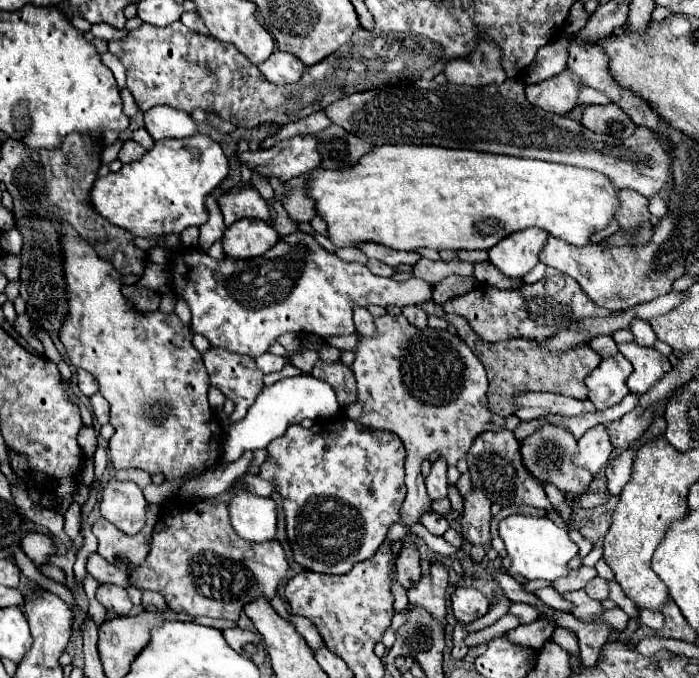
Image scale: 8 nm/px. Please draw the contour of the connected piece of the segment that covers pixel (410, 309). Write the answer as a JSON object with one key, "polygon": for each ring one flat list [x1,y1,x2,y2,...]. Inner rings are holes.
{"polygon":[[408,305,408,307,402,309,402,313,406,315,406,319,408,319,414,327,424,329,424,327,428,325,428,313,426,313,422,307,418,307,418,305]]}

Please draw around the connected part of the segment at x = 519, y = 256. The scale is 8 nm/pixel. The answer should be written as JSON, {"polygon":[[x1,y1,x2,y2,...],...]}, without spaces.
{"polygon":[[530,227,526,231,516,231,488,251,490,263,506,277,522,279,540,261,538,255,546,239,548,233,544,229]]}

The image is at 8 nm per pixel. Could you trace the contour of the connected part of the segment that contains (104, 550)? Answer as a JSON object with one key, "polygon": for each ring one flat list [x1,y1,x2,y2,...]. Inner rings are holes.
{"polygon":[[148,505,148,517,144,531,134,535,124,535,120,529,116,529,110,521,100,519,92,525,94,535,98,537,98,555,102,555,108,563,114,567,120,567,124,573,132,573,150,553,150,541,152,541,152,529,158,521,158,509,154,505]]}

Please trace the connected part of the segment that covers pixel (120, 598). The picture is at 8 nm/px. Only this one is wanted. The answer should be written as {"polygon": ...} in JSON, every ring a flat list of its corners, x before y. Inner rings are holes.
{"polygon":[[100,585,98,591,96,591,96,599,112,613,124,617,124,615,130,615,132,611,132,601,126,593,126,589,122,587,112,587,112,585]]}

